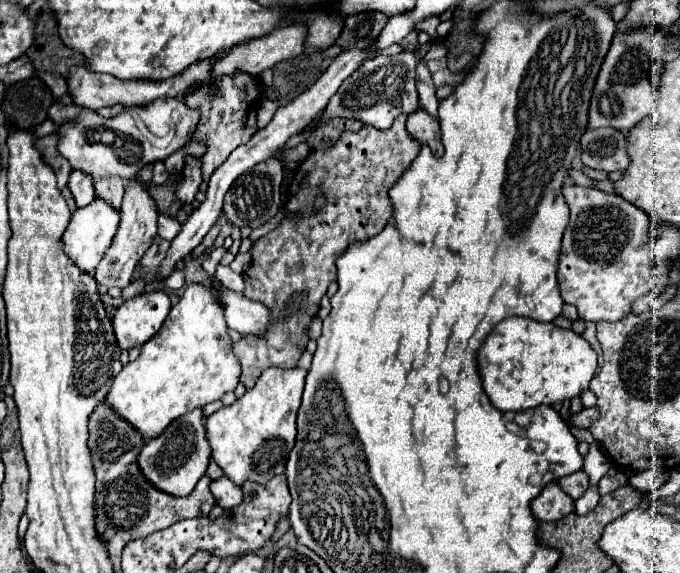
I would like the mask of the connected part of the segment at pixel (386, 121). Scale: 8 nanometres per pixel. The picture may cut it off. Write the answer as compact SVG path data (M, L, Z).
M424 50L400 52L396 56L376 56L372 60L366 60L358 68L358 72L354 72L342 82L338 92L332 96L330 104L326 106L322 120L317 126L304 131L304 134L292 136L283 149L276 153L276 156L280 157L284 150L294 148L304 142L324 120L330 120L330 118L354 118L378 130L386 130L392 126L398 114L412 114L414 110L418 110L420 104L418 104L418 92L416 92L416 64L420 56L424 56Z

